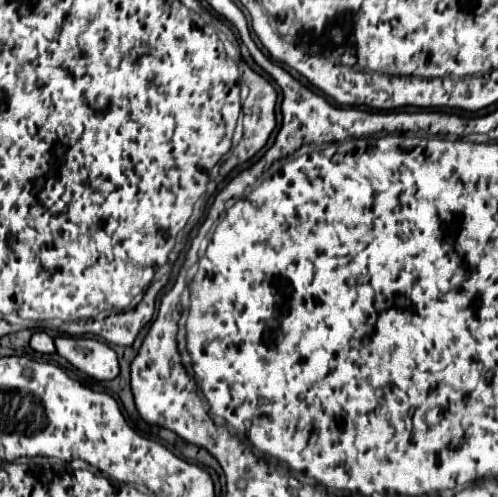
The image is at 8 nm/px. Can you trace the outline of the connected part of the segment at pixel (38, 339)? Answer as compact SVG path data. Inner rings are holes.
M45 331L33 333L33 337L31 337L31 349L39 351L39 353L53 353L55 345L53 345L51 335L47 335Z

